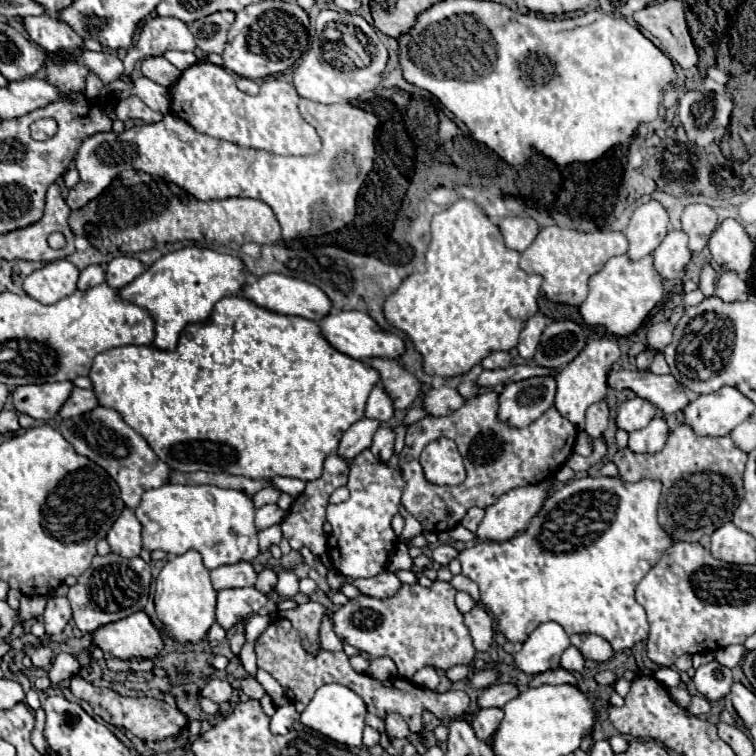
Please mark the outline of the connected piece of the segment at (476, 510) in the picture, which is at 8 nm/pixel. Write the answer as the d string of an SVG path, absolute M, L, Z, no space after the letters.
M473 507L473 509L469 509L469 513L463 517L461 525L463 525L465 529L469 529L469 531L477 531L479 523L483 521L483 517L485 517L485 509L481 509L481 507Z

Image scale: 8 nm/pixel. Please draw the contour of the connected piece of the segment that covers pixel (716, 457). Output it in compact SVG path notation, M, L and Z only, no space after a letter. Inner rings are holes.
M677 425L663 451L659 453L633 453L621 449L615 455L619 467L619 479L639 481L657 479L663 483L663 495L659 503L659 523L675 541L699 541L701 535L711 535L717 527L733 519L735 501L743 487L743 471L747 453L741 451L729 435L725 437L701 437L691 425Z

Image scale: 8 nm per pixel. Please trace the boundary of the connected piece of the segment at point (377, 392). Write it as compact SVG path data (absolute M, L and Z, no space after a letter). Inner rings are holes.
M377 383L369 395L369 401L365 407L365 417L371 417L371 419L385 423L391 419L391 415L393 415L393 401L387 395L387 391L383 389L383 385Z

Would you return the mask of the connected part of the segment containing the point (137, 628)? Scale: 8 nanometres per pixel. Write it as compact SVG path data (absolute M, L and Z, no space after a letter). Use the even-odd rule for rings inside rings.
M137 611L93 633L95 645L119 659L153 659L163 649L163 637L145 611Z

